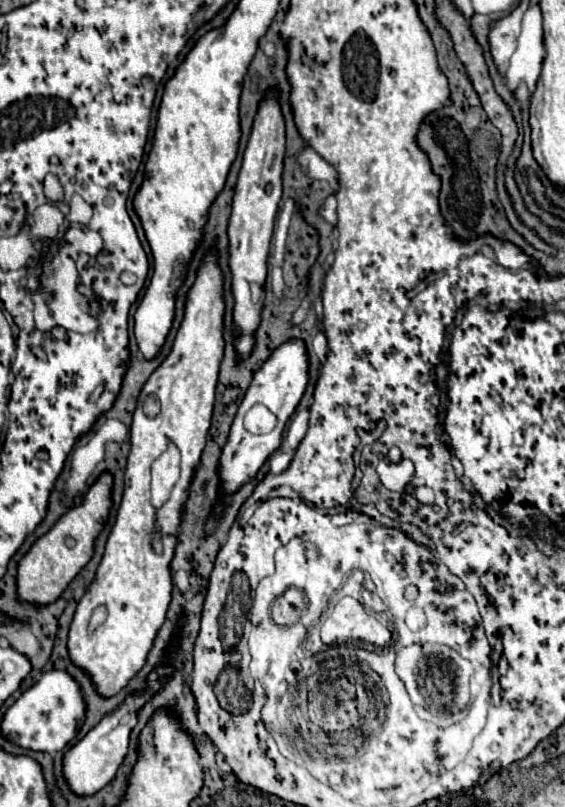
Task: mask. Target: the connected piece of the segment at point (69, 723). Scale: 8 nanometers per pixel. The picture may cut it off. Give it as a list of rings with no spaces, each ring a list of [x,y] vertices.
[[[49,670],[33,688],[23,692],[11,708],[7,708],[1,730],[11,742],[21,748],[53,754],[63,750],[65,744],[69,744],[77,736],[77,730],[83,726],[85,716],[87,702],[77,680],[65,670]]]

